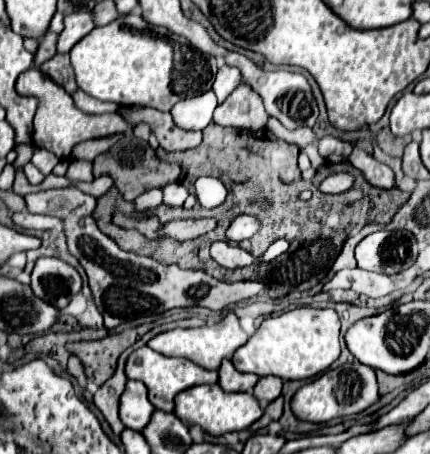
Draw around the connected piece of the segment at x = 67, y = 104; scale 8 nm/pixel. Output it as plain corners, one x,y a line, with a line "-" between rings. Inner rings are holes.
30,68
24,74
20,74
20,78
16,80
16,92
22,94
22,96
38,98
38,110
36,110
36,116
34,116
32,142
34,142
34,146
50,150
60,160
66,160
70,156
72,148
78,142
84,142
84,140
90,140
90,138
112,136
112,134
118,134
118,132
132,132
134,130
134,124
126,122
120,114
100,114
100,116
84,114
82,110
78,110
74,106
72,96
62,86
56,86
56,82
52,82
52,78
48,78
38,68

